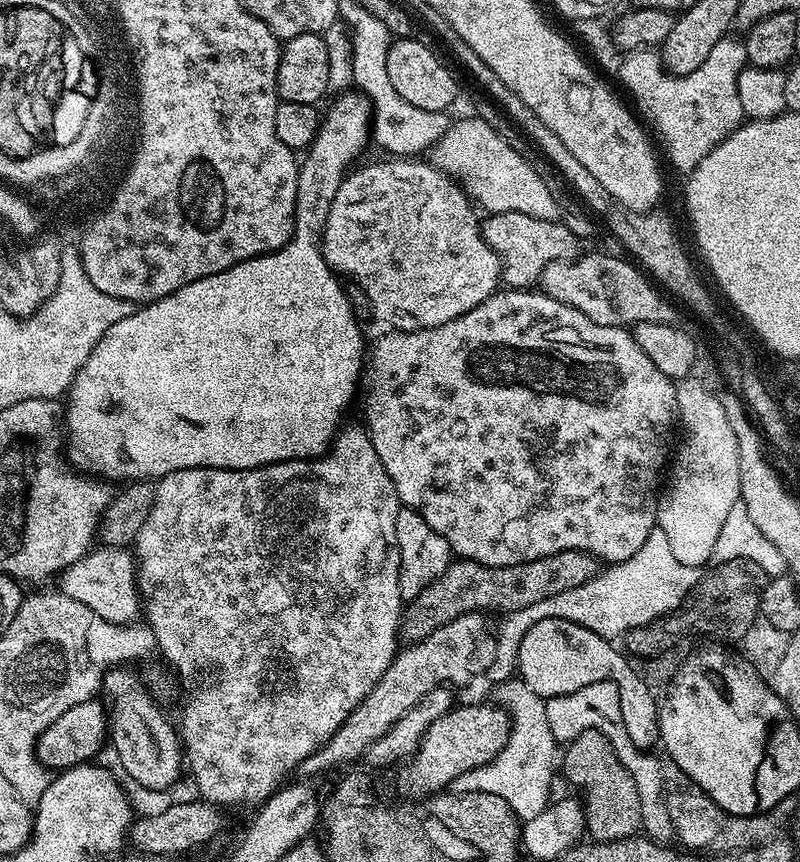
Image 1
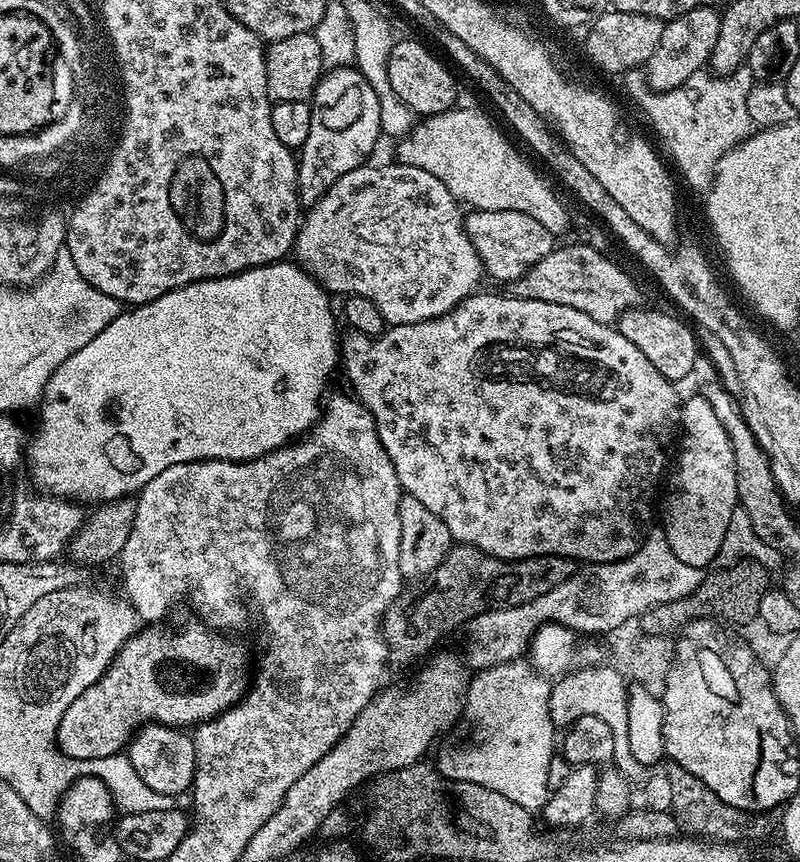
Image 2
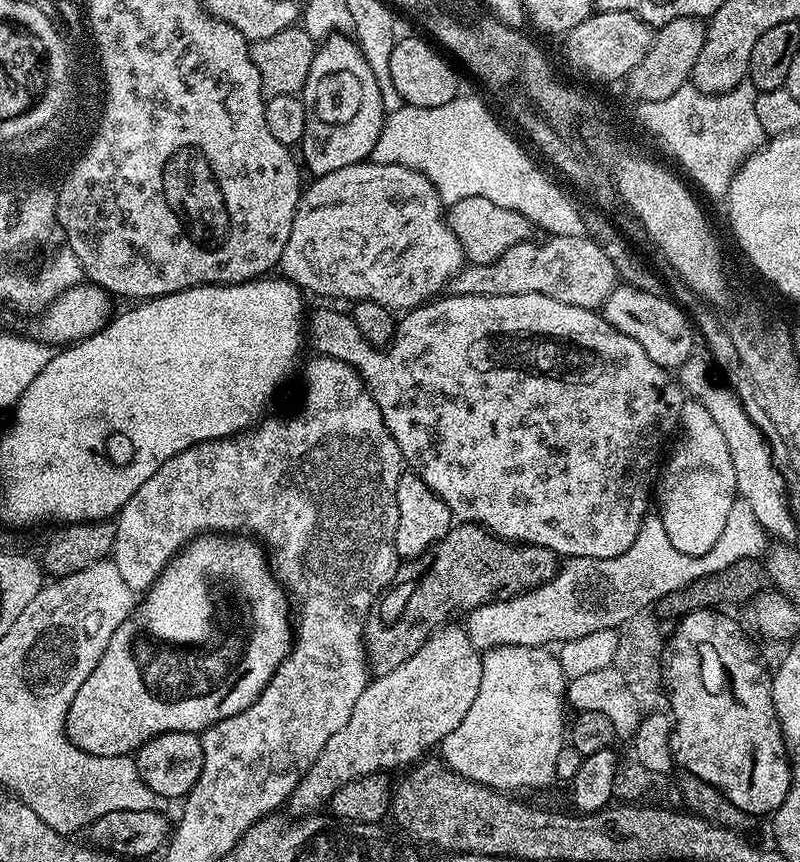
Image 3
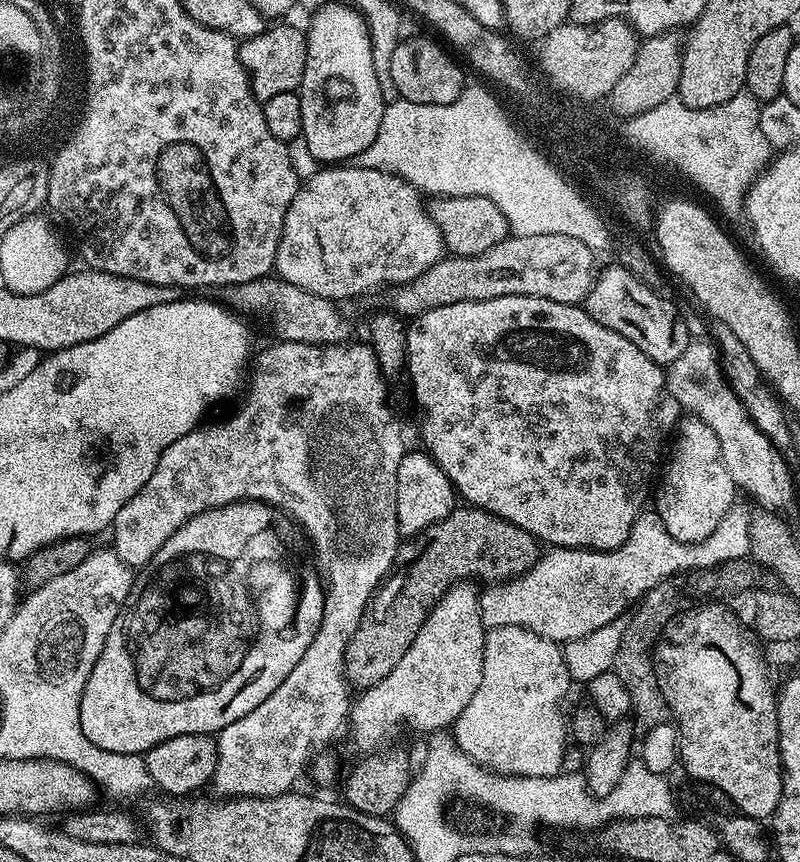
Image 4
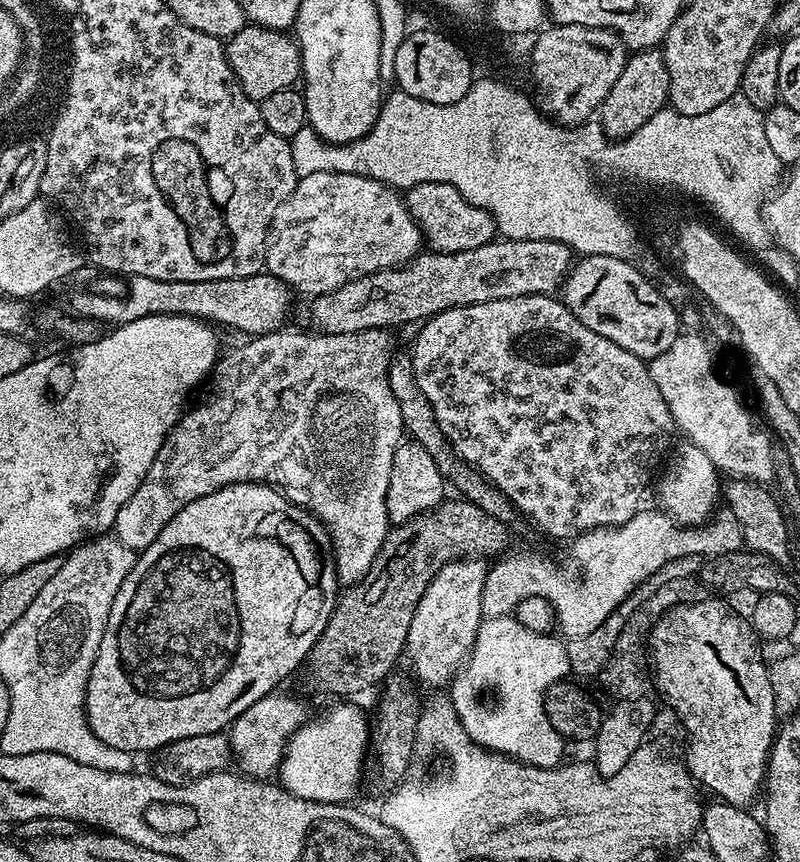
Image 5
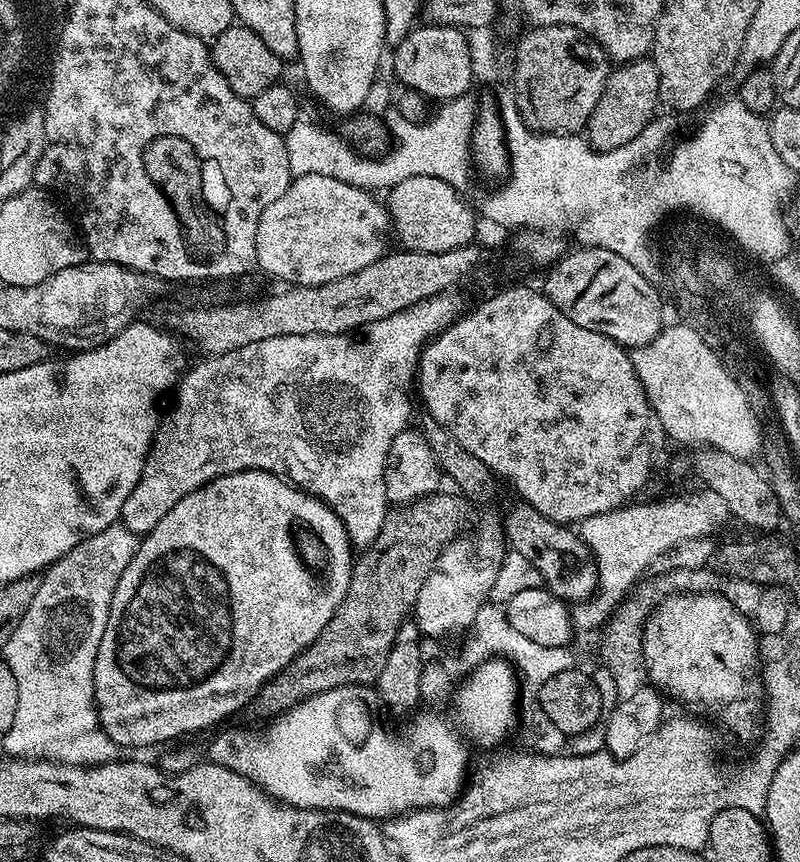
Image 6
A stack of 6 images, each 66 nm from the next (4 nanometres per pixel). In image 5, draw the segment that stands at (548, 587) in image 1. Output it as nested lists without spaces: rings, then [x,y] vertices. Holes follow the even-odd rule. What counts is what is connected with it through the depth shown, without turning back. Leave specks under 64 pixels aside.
[[[445,499],[443,504],[431,512],[415,516],[405,524],[395,525],[382,542],[380,553],[376,555],[368,575],[359,584],[351,585],[339,597],[326,630],[322,630],[306,661],[308,676],[318,691],[333,692],[336,698],[352,698],[355,692],[364,692],[375,684],[383,685],[393,675],[392,667],[405,655],[407,635],[419,600],[444,565],[461,558],[496,558],[507,549],[504,547],[508,544],[508,536],[510,537],[509,525],[498,522],[498,518],[486,514],[486,510],[474,506],[469,500],[455,499]]]

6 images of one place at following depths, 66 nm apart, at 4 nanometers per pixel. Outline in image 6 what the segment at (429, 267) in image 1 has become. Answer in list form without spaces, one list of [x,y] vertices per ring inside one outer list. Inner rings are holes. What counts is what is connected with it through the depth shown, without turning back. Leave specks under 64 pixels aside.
[[[306,174],[305,176],[297,176],[293,179],[292,184],[286,190],[286,194],[282,194],[282,198],[278,198],[275,202],[270,202],[270,206],[266,206],[266,210],[262,210],[262,218],[258,222],[258,238],[256,239],[256,268],[259,271],[264,271],[266,275],[273,276],[276,280],[288,280],[284,282],[291,282],[296,286],[322,286],[326,282],[334,282],[338,278],[346,278],[346,274],[354,274],[358,270],[364,269],[365,266],[370,266],[374,262],[378,262],[380,256],[385,255],[386,249],[389,247],[388,236],[390,237],[390,221],[388,219],[388,210],[383,203],[380,204],[376,201],[377,197],[373,193],[368,192],[365,188],[359,188],[358,186],[350,186],[347,182],[338,182],[338,178],[326,178],[326,174]]]

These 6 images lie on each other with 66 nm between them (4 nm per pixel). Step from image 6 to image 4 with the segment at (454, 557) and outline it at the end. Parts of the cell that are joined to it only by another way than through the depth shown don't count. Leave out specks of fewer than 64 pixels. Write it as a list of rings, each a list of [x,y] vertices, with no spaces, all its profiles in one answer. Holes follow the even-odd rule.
[[[461,582],[455,584],[444,592],[442,598],[436,601],[435,607],[428,612],[427,618],[424,620],[423,625],[419,628],[418,634],[414,638],[414,642],[411,643],[410,649],[406,650],[402,656],[401,661],[398,662],[394,670],[390,672],[382,680],[382,682],[376,683],[370,688],[363,689],[357,698],[353,701],[353,705],[349,711],[350,728],[352,724],[352,740],[361,748],[361,753],[369,754],[374,753],[381,747],[380,740],[388,740],[396,732],[396,727],[400,723],[409,724],[416,732],[424,732],[423,734],[432,734],[437,730],[447,729],[449,726],[456,723],[457,717],[460,716],[466,704],[468,704],[472,698],[472,695],[476,692],[476,689],[480,686],[480,680],[482,679],[482,664],[483,664],[483,649],[485,647],[486,629],[481,622],[481,612],[479,603],[479,593],[477,589],[472,588],[472,584],[468,582]]]

